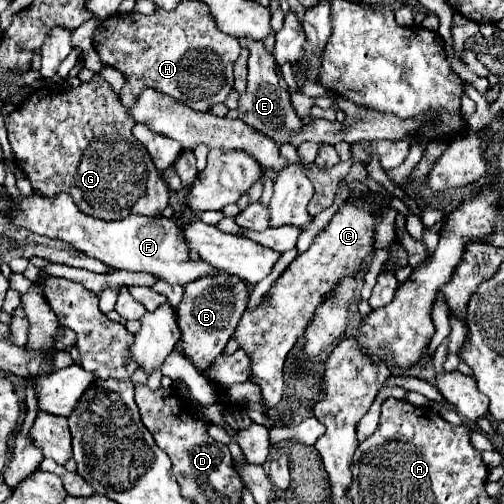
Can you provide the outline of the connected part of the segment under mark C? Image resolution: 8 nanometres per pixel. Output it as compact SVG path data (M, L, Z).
M368 193L362 199L348 199L348 205L336 213L330 225L316 235L310 249L298 255L284 271L276 287L270 289L268 307L258 305L256 311L246 309L240 325L236 327L234 337L240 341L240 347L252 357L252 381L260 385L266 409L274 407L282 399L282 367L288 351L294 347L296 339L304 333L316 305L332 291L342 275L354 275L360 263L370 255L374 245L374 215L370 203L374 193Z

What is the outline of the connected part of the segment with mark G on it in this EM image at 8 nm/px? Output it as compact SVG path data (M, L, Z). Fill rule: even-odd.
M88 81L88 83L80 83L78 87L42 87L38 91L32 91L26 99L30 99L30 101L24 101L22 105L18 105L16 111L6 115L6 129L8 129L8 139L10 139L16 163L28 175L34 191L38 191L38 193L60 193L60 191L64 191L64 193L72 195L74 203L78 205L78 209L82 213L88 213L92 217L106 219L106 221L124 219L124 217L132 215L132 213L136 213L136 215L154 215L156 217L156 215L160 215L160 211L164 211L168 207L170 189L162 181L162 173L152 165L152 159L150 159L148 151L144 149L144 145L140 145L140 141L136 141L136 137L132 135L132 127L134 127L132 117L128 117L126 109L120 105L118 97L110 91L110 87L104 81Z

